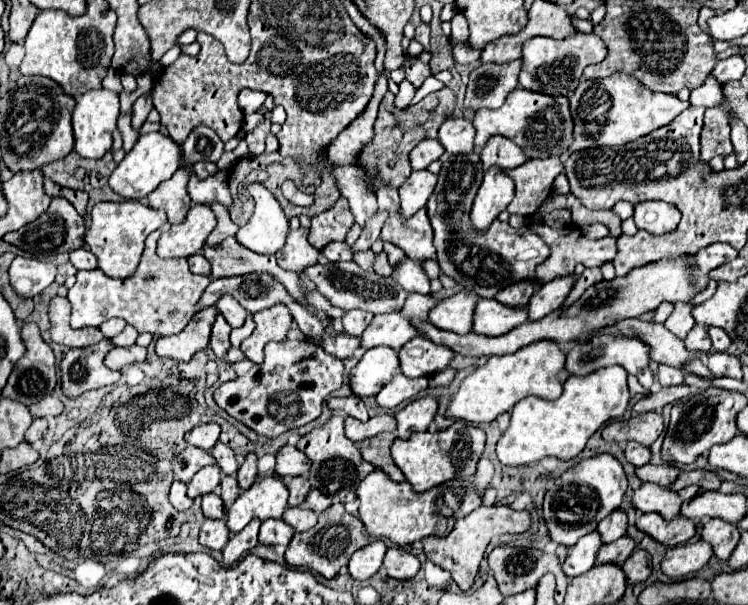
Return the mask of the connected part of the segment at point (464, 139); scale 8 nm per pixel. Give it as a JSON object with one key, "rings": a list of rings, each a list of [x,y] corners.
{"rings":[[[448,118],[440,130],[438,138],[442,146],[452,154],[468,154],[474,150],[474,126],[464,118]]]}

